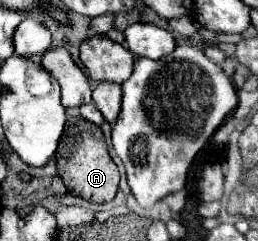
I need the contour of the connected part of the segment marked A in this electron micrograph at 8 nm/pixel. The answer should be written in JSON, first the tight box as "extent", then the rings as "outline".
{"extent":[55,117,119,203],"outline":[[[77,117],[75,127],[71,127],[71,135],[65,135],[61,139],[55,157],[57,157],[59,177],[63,179],[69,193],[95,203],[107,203],[115,197],[119,185],[119,171],[107,151],[103,131],[97,125],[93,125],[83,117]]]}

